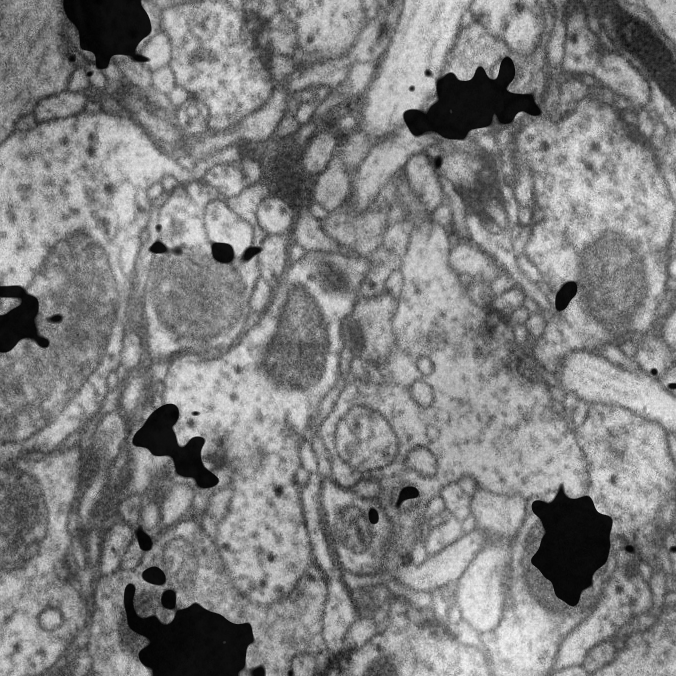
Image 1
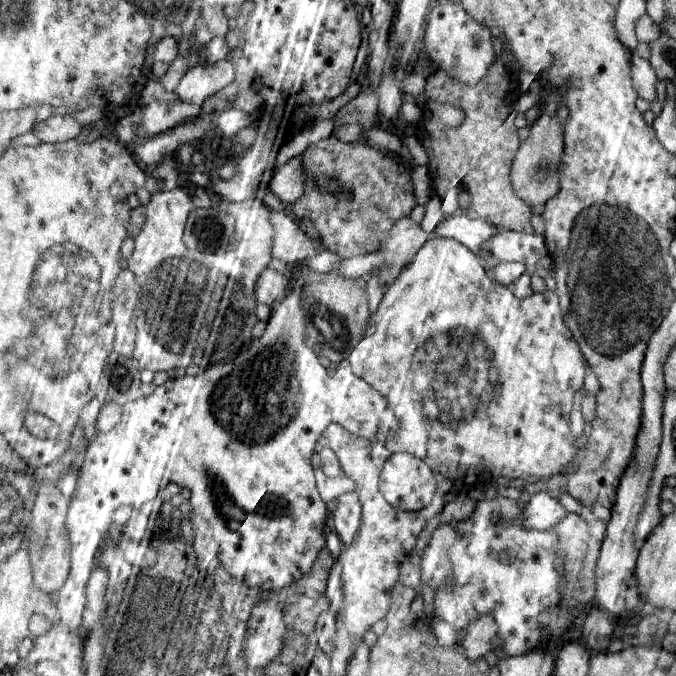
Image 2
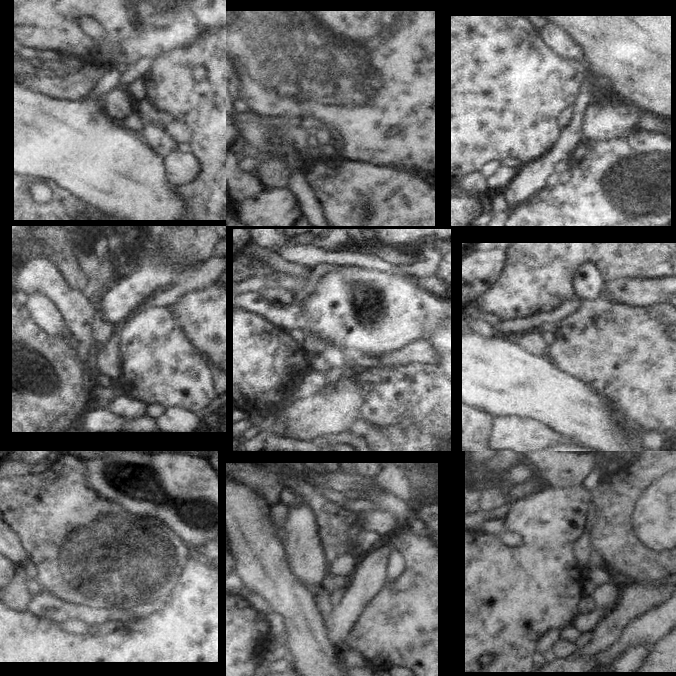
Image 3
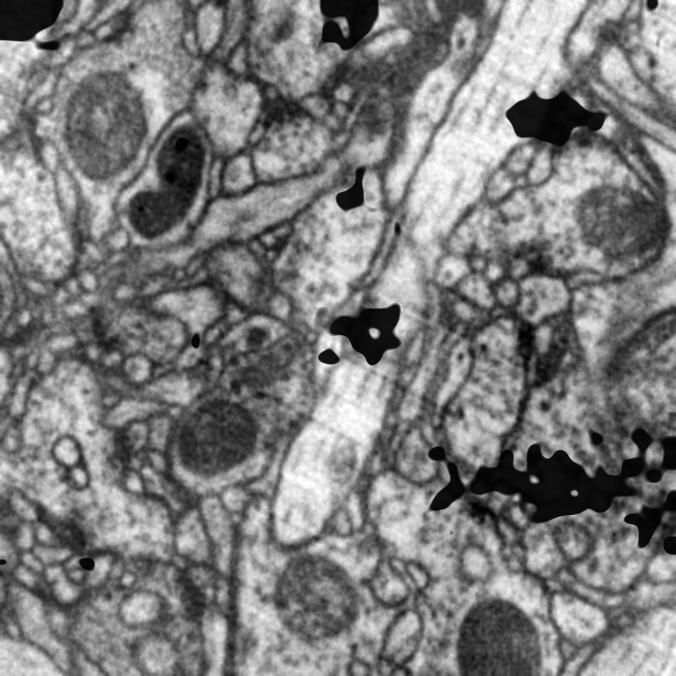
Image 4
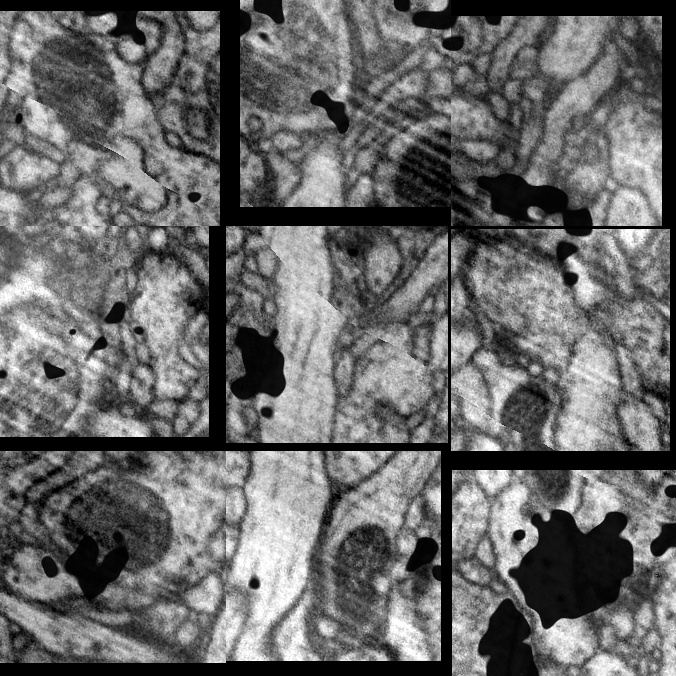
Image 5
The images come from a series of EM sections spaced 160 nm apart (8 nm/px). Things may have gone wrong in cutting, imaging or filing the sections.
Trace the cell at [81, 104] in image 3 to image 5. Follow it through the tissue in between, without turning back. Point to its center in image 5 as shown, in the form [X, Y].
[288, 492]

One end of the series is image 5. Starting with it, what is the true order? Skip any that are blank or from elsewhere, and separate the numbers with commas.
5, 4, 3, 1, 2

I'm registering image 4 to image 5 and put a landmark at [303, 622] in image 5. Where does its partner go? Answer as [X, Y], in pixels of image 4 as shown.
[462, 70]

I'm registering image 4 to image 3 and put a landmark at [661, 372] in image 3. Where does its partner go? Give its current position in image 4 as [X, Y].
[316, 649]

